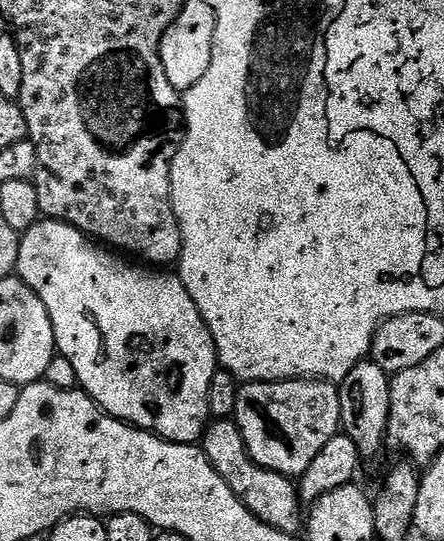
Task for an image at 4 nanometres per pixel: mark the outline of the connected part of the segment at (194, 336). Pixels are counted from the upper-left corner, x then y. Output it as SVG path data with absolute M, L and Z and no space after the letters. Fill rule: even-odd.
M38 220L20 238L16 276L43 299L55 331L56 352L75 367L77 384L83 392L104 413L136 429L148 429L164 441L180 445L200 442L211 417L207 391L219 362L207 323L199 315L195 299L187 295L180 276L173 271L134 263L102 247L65 221Z

